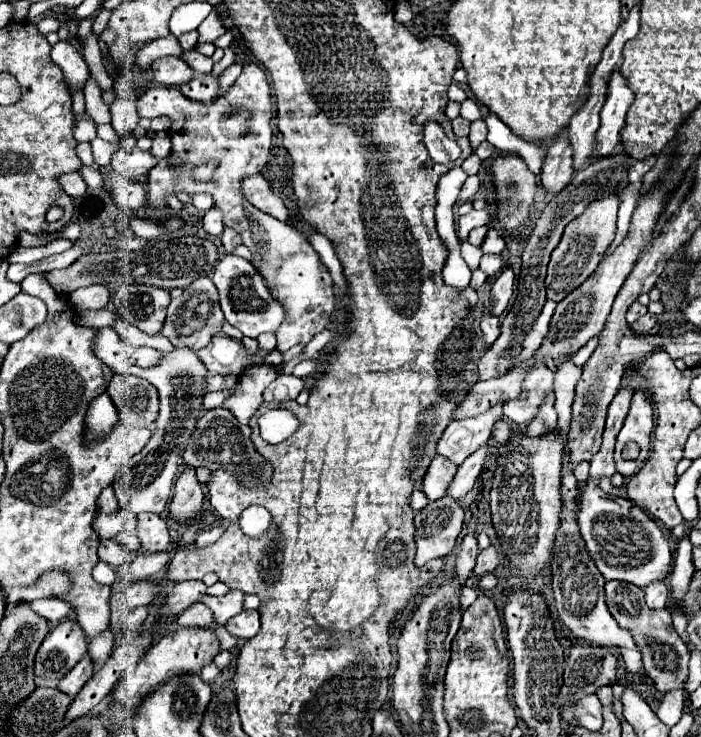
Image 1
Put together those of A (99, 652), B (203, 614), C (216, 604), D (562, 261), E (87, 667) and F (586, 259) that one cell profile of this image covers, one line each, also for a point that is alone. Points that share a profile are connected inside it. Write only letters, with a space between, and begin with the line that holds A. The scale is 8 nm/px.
A
B
C
D F
E

